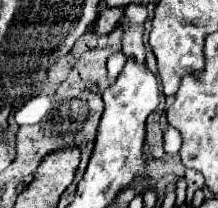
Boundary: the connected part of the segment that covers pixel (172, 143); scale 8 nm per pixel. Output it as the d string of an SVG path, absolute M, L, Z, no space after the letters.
M169 126L167 132L163 134L163 138L165 138L165 152L167 154L177 154L181 150L181 134L177 134L177 130L173 130Z

